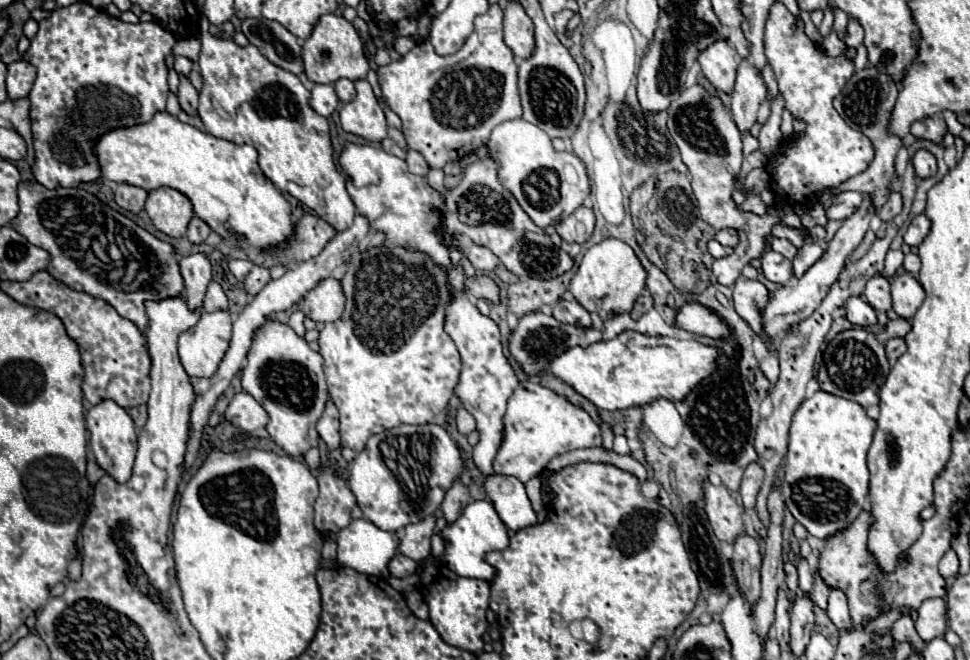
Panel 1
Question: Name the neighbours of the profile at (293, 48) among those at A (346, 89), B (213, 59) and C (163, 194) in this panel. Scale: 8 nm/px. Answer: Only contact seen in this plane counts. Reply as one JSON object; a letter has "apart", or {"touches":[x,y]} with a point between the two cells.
{"A":"apart","B":{"touches":[273,62]},"C":"apart"}

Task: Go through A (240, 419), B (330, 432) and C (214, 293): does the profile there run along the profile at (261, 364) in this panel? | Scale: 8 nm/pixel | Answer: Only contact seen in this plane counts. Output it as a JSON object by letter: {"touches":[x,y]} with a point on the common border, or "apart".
{"A":{"touches":[259,404]},"B":{"touches":[319,418]},"C":"apart"}

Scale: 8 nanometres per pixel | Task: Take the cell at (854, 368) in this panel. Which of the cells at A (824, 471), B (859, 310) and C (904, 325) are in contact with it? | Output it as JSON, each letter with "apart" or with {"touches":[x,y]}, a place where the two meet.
{"A":{"touches":[843,397]},"B":{"touches":[865,327]},"C":{"touches":[877,338]}}

